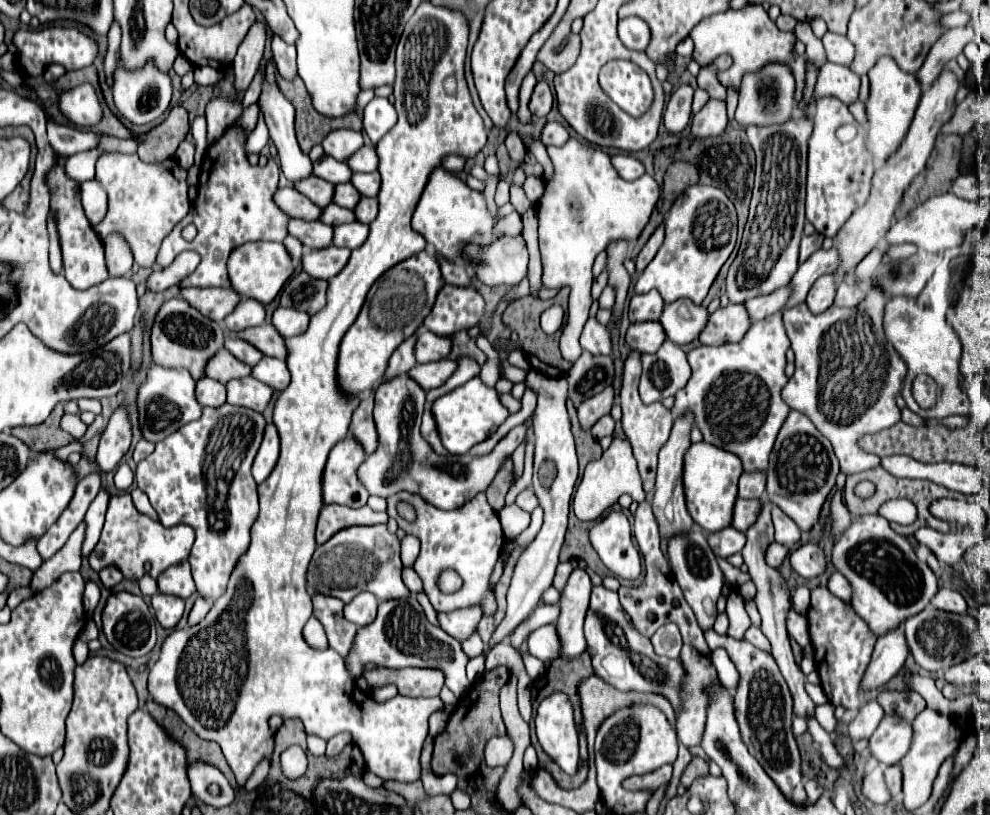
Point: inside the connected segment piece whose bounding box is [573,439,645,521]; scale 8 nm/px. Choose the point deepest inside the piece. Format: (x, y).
(601, 487)

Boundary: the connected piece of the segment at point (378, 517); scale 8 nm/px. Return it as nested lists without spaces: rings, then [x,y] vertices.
[[[323,505],[321,513],[319,513],[315,539],[317,539],[317,545],[321,545],[343,527],[377,525],[377,523],[387,523],[387,513],[373,511],[367,505],[361,509],[349,509],[343,505]]]

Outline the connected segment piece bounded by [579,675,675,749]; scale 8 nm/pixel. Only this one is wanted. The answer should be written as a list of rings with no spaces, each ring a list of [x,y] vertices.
[[[593,675],[579,685],[579,695],[581,695],[581,703],[583,703],[583,717],[585,717],[589,749],[593,749],[595,733],[597,733],[601,721],[605,721],[605,717],[609,717],[609,713],[613,713],[621,705],[633,705],[633,703],[657,705],[669,717],[671,725],[675,725],[675,711],[673,711],[669,699],[659,693],[637,693],[637,691],[625,693],[625,691],[619,691],[613,685],[605,683],[601,677]]]

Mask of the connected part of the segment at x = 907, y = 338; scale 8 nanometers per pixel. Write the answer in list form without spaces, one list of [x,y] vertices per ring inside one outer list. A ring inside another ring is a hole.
[[[893,297],[887,301],[885,311],[883,311],[883,327],[885,327],[885,335],[889,343],[895,347],[895,351],[907,365],[907,375],[901,387],[901,397],[905,399],[907,407],[923,419],[945,417],[945,415],[969,415],[969,409],[971,409],[969,397],[961,391],[959,381],[957,381],[961,343],[955,337],[951,325],[945,321],[945,317],[935,315],[933,309],[929,307],[925,309],[919,307],[913,297]],[[921,373],[929,375],[939,387],[937,403],[931,409],[921,409],[911,395],[911,381]]]

